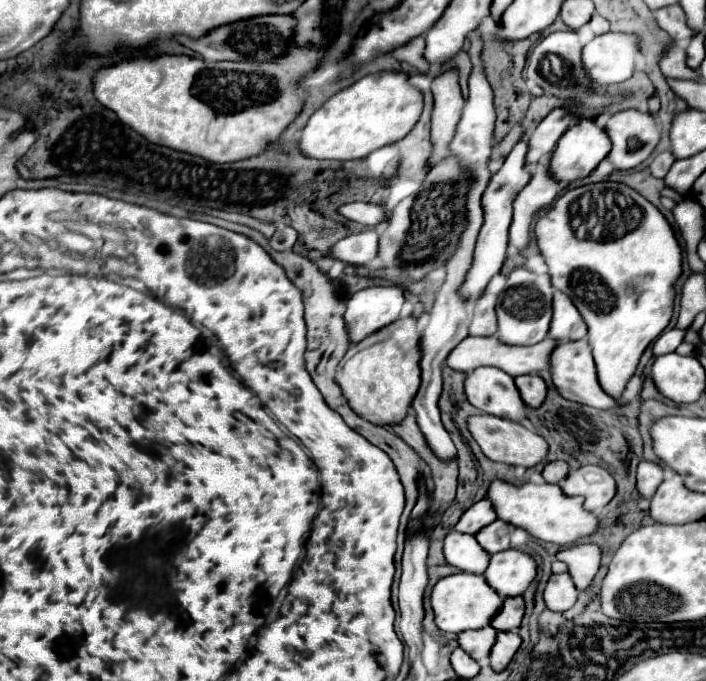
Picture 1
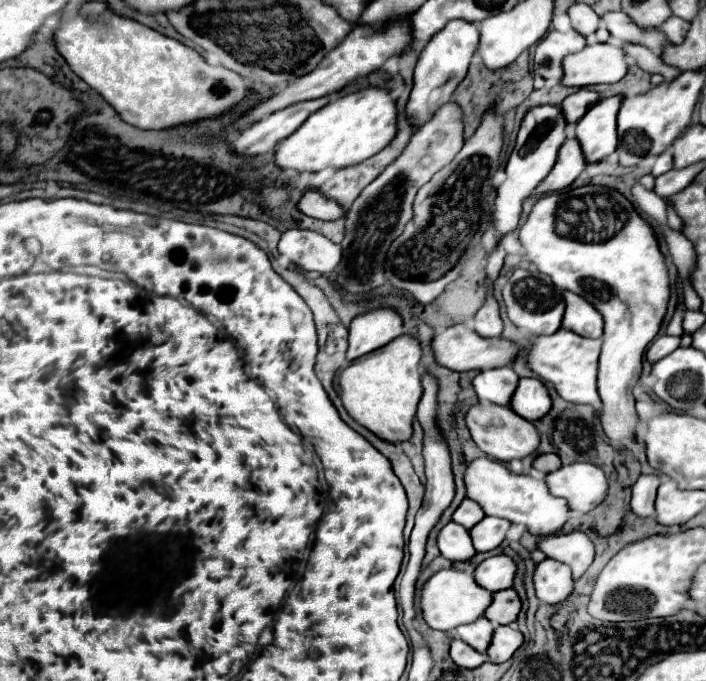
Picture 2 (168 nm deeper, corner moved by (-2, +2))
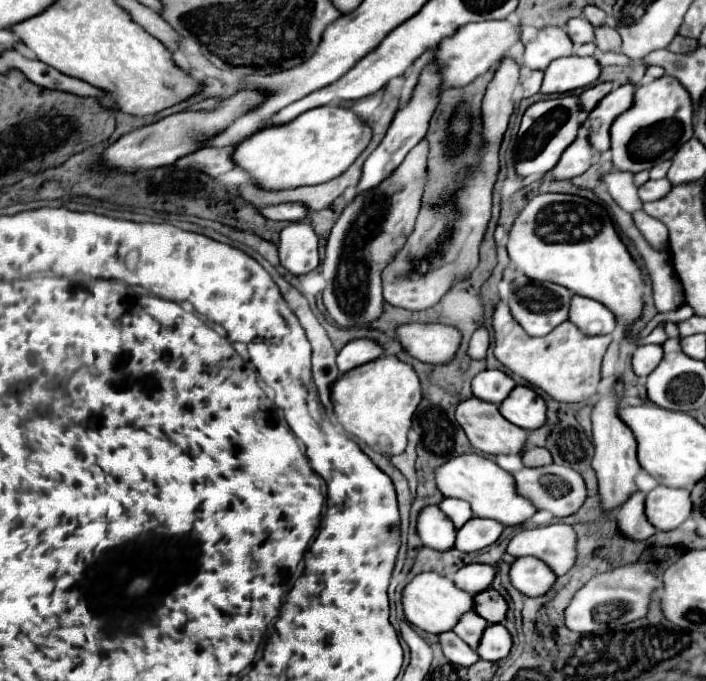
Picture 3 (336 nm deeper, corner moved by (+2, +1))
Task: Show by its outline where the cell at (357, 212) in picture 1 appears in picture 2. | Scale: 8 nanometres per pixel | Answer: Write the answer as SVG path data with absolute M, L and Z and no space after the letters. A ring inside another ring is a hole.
M308 189L302 195L302 199L298 201L298 209L308 217L324 219L324 221L336 221L346 215L346 211L340 207L340 203L324 197L322 193L318 193L314 189Z

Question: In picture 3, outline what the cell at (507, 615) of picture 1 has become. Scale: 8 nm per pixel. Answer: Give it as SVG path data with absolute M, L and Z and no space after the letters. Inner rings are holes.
M488 588L474 596L474 612L480 614L490 624L502 622L506 616L506 610L508 610L506 600L494 588Z

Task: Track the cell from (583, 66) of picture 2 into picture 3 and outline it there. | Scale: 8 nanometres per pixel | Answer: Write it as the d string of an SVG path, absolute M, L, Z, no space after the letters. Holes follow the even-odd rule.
M558 58L544 70L544 80L540 86L542 94L564 94L576 88L594 84L600 76L600 66L594 58Z

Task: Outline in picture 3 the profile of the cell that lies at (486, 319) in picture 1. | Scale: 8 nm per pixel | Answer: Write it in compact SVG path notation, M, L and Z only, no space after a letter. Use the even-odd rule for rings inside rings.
M478 328L470 342L468 342L468 356L472 360L484 360L486 358L486 350L488 350L488 344L490 344L490 338L488 338L488 332L484 328Z

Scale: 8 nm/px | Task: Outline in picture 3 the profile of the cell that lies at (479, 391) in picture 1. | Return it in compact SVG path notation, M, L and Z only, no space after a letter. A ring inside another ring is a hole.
M482 370L472 380L474 396L492 404L500 404L512 392L514 386L514 380L502 370Z

